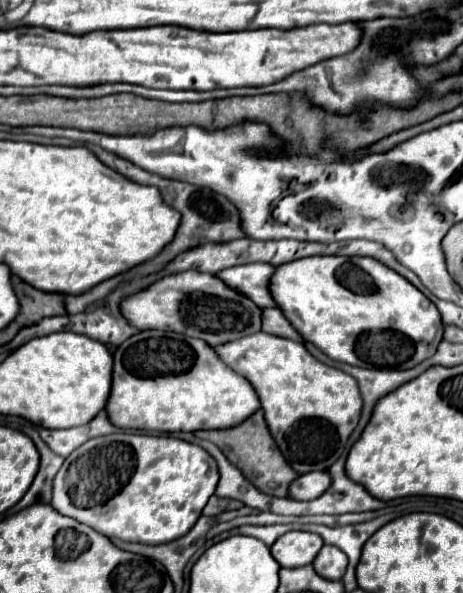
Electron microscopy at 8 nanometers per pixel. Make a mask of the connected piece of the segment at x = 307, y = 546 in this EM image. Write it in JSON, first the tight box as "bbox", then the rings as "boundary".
{"bbox":[271,532,323,568],"boundary":[[[287,532],[273,546],[271,554],[283,568],[299,568],[313,564],[315,556],[323,548],[323,540],[313,532]]]}

